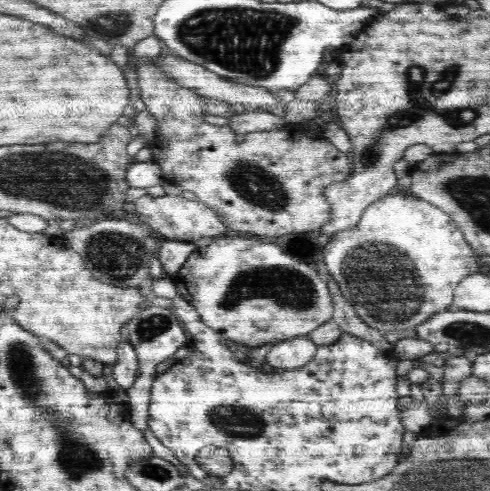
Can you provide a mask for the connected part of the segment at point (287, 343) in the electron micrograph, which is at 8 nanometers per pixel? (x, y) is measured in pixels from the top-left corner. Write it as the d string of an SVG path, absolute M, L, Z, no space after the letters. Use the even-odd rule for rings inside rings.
M307 336L284 340L270 346L266 362L274 369L296 370L311 362L318 346Z

